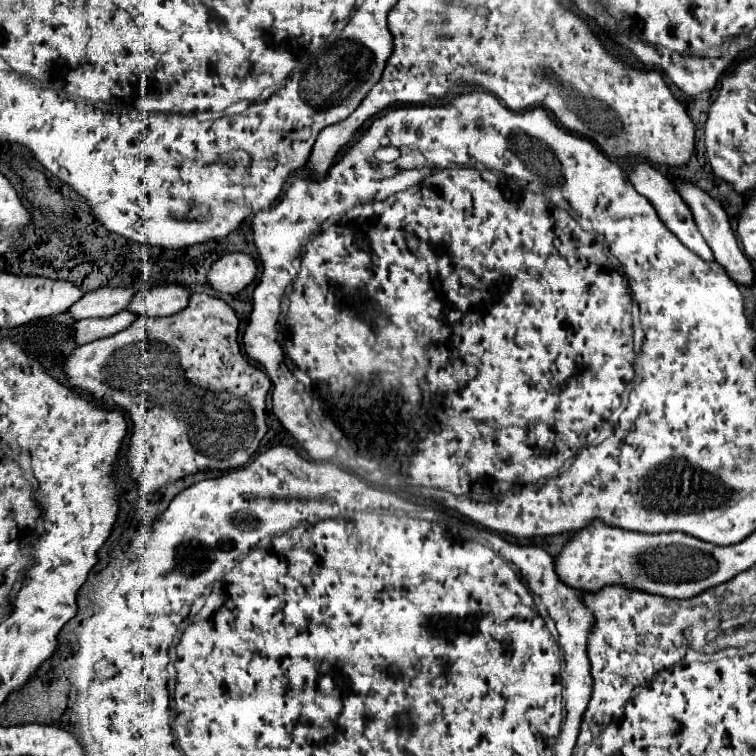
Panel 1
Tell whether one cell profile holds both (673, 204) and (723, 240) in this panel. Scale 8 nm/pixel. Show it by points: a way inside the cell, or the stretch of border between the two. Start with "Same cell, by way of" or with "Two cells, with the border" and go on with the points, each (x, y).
Two cells, with the border (675, 182), (676, 189), (693, 213), (693, 218), (699, 232), (713, 251), (714, 261)

